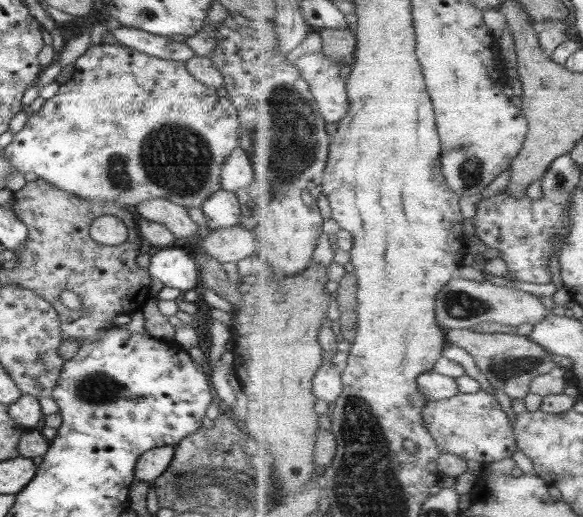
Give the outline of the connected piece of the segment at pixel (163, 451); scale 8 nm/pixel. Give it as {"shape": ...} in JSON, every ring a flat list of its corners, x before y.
{"shape":[[161,446,146,450,133,466,133,478,140,482,152,483,166,470,172,460,173,446]]}

